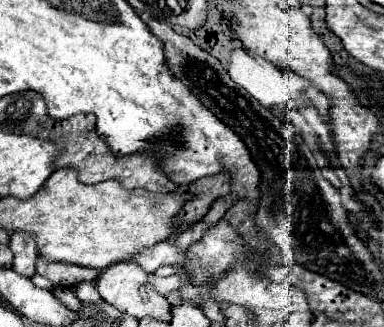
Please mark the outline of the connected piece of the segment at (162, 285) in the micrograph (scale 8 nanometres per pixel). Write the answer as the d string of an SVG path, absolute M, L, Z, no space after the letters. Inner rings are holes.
M151 273L151 275L149 275L149 283L153 285L153 289L155 289L157 293L167 295L169 291L177 289L177 287L183 283L183 279L177 277L177 275L171 275L171 277L157 277L157 275Z

